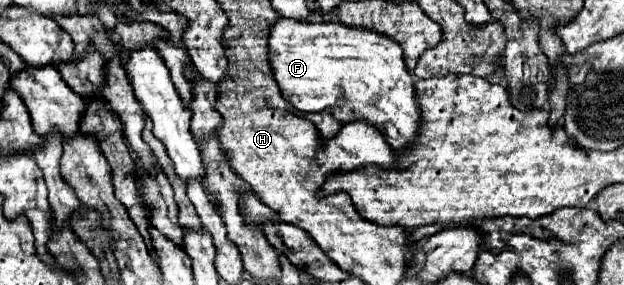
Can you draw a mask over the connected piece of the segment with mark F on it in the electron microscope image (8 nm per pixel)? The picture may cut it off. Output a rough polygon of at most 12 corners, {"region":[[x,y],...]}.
{"region":[[278,18],[284,98],[382,122],[396,152],[422,116],[404,52],[340,22]]}

